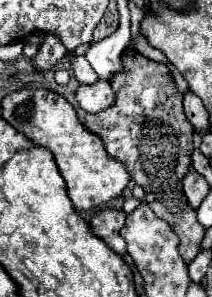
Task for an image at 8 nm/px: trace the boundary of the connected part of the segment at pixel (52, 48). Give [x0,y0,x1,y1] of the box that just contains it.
[33,36,67,72]

